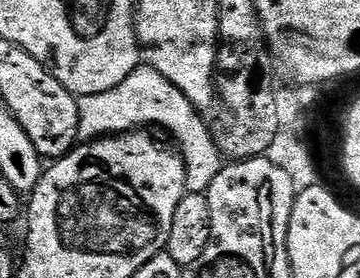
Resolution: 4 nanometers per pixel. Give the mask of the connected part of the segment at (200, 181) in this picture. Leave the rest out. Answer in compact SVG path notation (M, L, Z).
M144 63L138 65L135 71L131 71L131 75L127 75L127 79L123 79L123 83L119 83L119 87L111 87L111 91L99 91L99 95L78 97L77 106L79 107L79 131L77 132L77 136L82 142L95 141L98 137L112 137L119 133L132 133L134 131L141 131L146 127L153 127L149 125L158 125L159 128L166 129L166 131L174 137L172 140L175 142L176 148L179 150L181 156L185 159L185 187L188 192L205 193L211 187L211 179L215 179L215 175L219 175L219 171L221 170L221 166L223 164L223 154L217 147L216 136L214 136L214 134L211 132L211 129L208 129L208 127L205 126L205 121L203 118L201 118L204 116L202 116L196 107L190 103L190 101L187 99L187 95L183 95L183 91L179 91L179 87L175 87L167 79L163 79L163 75L159 75L159 71L155 71L150 65Z

